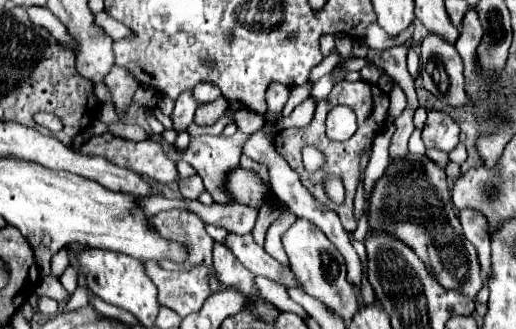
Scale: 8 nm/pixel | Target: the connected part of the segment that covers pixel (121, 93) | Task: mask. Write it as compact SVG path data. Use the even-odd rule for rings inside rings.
M112 67L112 71L104 77L104 85L108 87L108 91L112 95L112 101L114 101L118 117L124 117L126 109L132 103L132 95L138 89L136 79L126 69Z

